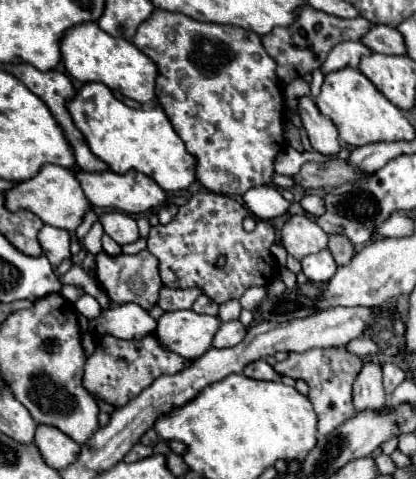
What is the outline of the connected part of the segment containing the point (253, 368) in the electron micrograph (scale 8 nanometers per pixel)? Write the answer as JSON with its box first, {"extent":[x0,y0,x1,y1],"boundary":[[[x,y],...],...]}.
{"extent":[243,361,281,381],"boundary":[[[253,361],[243,371],[251,379],[263,379],[263,381],[281,381],[281,375],[267,363],[267,361]]]}

